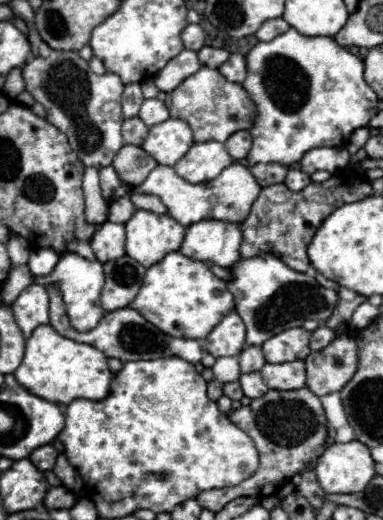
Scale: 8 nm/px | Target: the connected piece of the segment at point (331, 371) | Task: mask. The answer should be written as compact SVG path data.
M338 336L320 352L306 358L306 386L316 396L340 392L358 368L356 342L350 336Z

